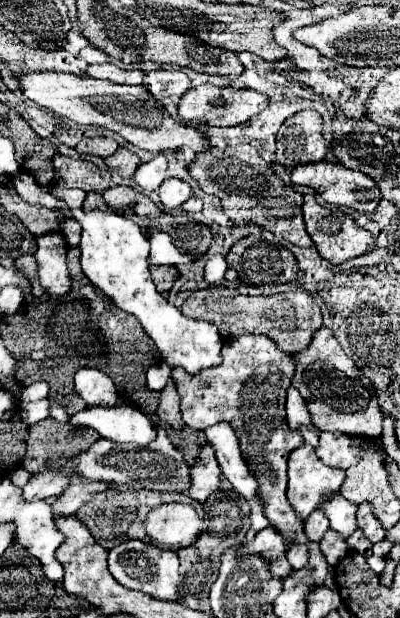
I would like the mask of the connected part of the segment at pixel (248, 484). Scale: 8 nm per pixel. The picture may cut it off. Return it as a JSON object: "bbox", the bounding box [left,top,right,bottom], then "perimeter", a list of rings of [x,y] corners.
{"bbox":[203,422,269,542],"perimeter":[[[221,422],[217,426],[211,426],[203,430],[207,440],[213,444],[219,468],[223,476],[233,484],[233,488],[245,496],[251,504],[251,530],[245,536],[245,542],[251,540],[259,530],[269,526],[269,520],[263,514],[263,504],[257,498],[257,478],[249,472],[245,466],[245,460],[241,458],[241,450],[237,446],[237,438],[233,434],[233,428],[227,422]]]}

